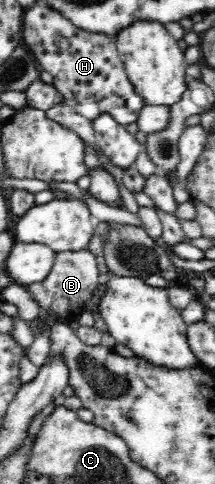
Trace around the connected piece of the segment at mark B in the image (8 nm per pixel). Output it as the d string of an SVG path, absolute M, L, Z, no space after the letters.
M89 249L55 253L54 263L49 275L40 282L24 286L24 291L31 295L40 307L41 313L54 321L64 324L77 320L81 313L94 311L92 293L99 285L97 257Z

